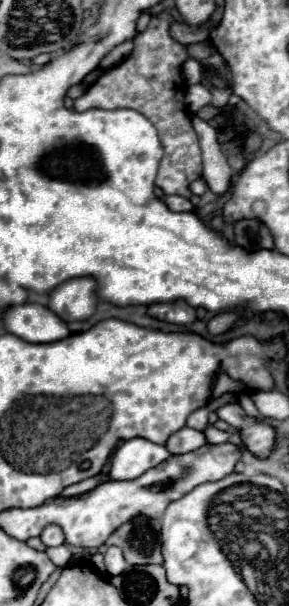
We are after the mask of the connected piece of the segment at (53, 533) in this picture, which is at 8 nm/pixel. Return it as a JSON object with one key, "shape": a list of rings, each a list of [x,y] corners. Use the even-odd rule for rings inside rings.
{"shape":[[[46,525],[44,531],[40,533],[40,539],[46,547],[54,547],[54,545],[62,545],[64,543],[64,533],[58,525]]]}

